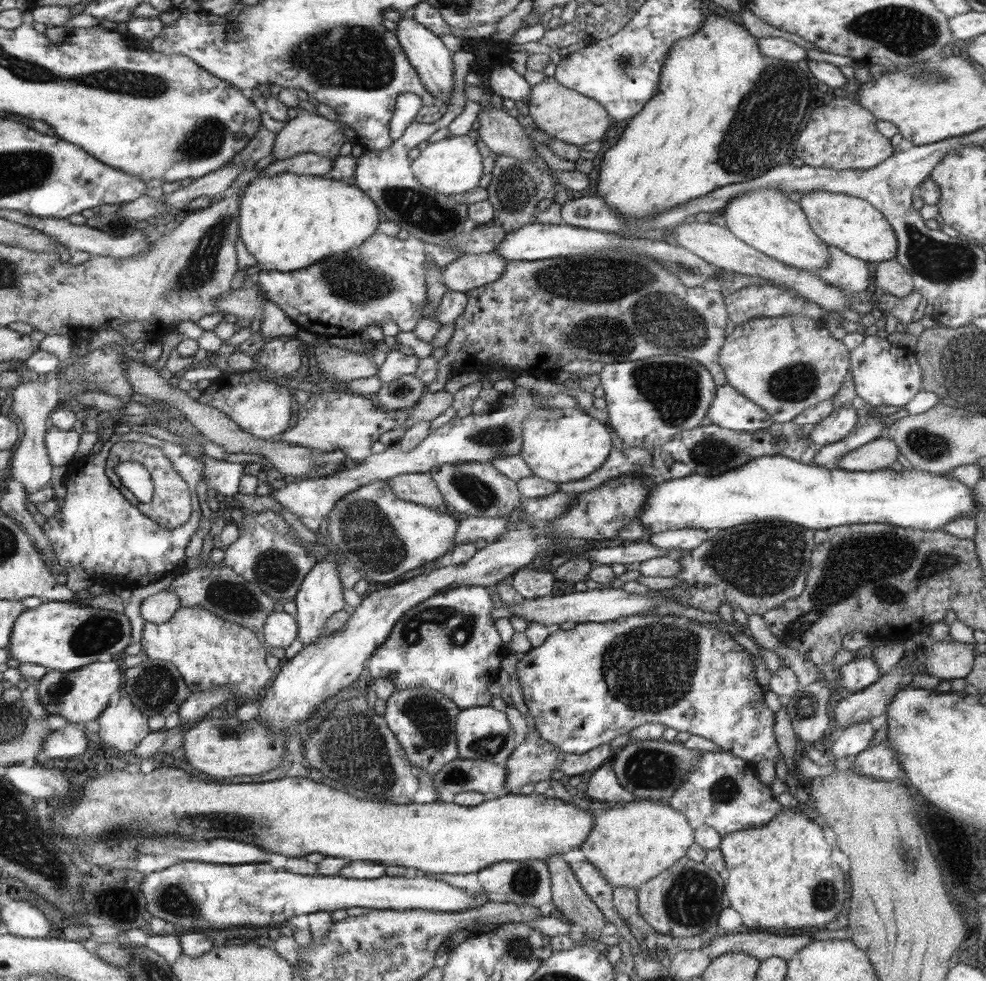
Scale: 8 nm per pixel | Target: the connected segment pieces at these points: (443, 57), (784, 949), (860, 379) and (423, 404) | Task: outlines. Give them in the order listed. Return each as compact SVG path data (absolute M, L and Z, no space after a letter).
M411 11L400 13L401 20L397 23L395 36L400 42L401 48L408 57L410 64L417 69L417 75L421 77L421 83L425 89L438 98L442 103L452 101L454 86L454 64L452 62L452 53L444 46L440 37L432 33L424 24L418 24L411 15Z
M738 932L722 937L714 937L703 949L704 955L710 959L728 953L746 953L762 962L772 956L782 958L787 962L798 952L814 942L810 936L775 936L767 933Z
M865 335L862 344L850 351L856 394L867 402L869 409L877 406L904 406L921 391L923 372L915 351L911 347L902 347L906 352L906 374L894 374L894 347L900 348L878 335Z
M442 390L440 392L427 391L422 395L419 402L413 407L404 424L397 427L404 429L410 428L417 422L430 422L440 414L444 414L450 408L453 401L453 394Z

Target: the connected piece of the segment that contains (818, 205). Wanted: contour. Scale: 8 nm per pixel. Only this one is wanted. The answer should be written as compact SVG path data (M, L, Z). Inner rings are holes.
M819 190L804 193L798 204L804 209L805 215L809 216L813 231L827 245L868 262L881 263L897 259L898 241L893 225L869 201L846 193Z

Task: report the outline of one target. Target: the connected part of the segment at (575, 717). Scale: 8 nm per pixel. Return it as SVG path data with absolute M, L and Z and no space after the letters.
M685 613L670 614L658 617L658 615L636 615L622 617L605 623L577 623L576 627L570 630L555 628L550 636L539 647L532 647L522 659L516 664L516 676L522 694L524 704L528 707L529 713L534 718L536 730L549 741L550 746L561 748L570 754L584 754L594 748L609 744L611 740L634 731L634 728L641 727L645 723L662 724L662 727L676 729L679 732L688 732L691 735L703 736L713 740L720 745L722 750L733 753L734 756L742 757L744 760L751 761L753 764L761 760L771 760L776 763L778 745L774 736L774 712L764 704L764 690L752 676L752 655L736 642L728 633L716 631L716 629L704 627L697 621L689 619Z

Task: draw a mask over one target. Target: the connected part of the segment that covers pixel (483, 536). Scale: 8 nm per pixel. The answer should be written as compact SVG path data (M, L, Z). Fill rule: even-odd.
M469 517L460 521L460 527L453 540L453 546L475 544L477 540L486 540L487 544L492 544L501 534L507 532L509 519L486 518L486 517Z

